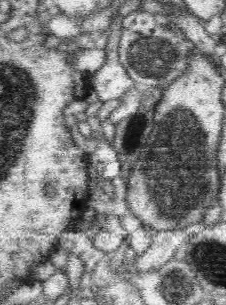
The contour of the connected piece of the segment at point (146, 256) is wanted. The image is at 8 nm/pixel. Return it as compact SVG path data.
M180 227L169 231L158 231L148 246L148 249L137 256L134 275L140 276L150 271L150 268L162 268L176 254L178 246L188 240L186 228Z

